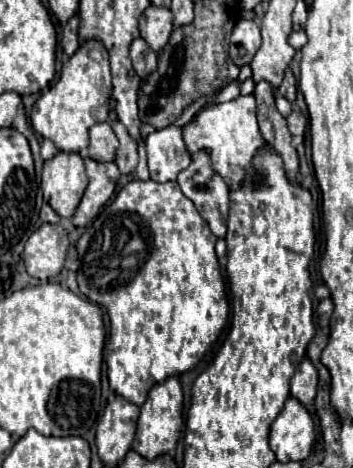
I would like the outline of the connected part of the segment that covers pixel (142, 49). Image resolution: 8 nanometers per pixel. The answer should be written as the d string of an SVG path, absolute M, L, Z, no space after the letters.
M136 38L130 44L130 58L134 64L134 70L140 78L146 78L146 74L154 72L156 66L156 52L144 42L144 38Z

